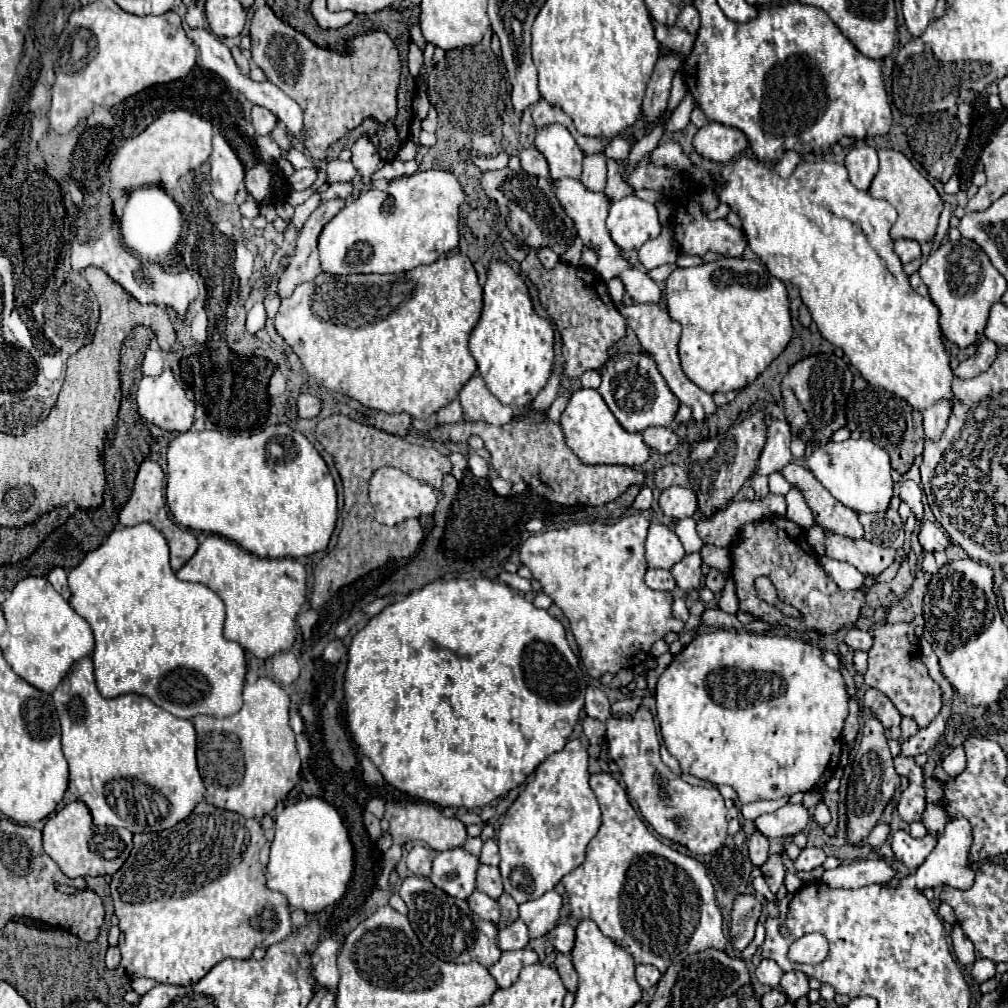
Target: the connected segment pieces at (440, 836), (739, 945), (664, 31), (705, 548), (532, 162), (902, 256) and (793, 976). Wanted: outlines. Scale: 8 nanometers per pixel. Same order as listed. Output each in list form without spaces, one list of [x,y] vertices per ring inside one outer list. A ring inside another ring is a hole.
[[[389,802],[389,804],[385,804],[385,818],[391,824],[389,834],[393,836],[393,842],[399,842],[399,844],[421,840],[421,842],[427,842],[429,848],[443,852],[443,850],[459,848],[467,840],[465,824],[457,818],[443,816],[437,810],[437,806],[433,806],[429,802]]]
[[[737,894],[735,904],[731,908],[731,928],[729,928],[729,938],[731,946],[735,950],[745,950],[753,936],[755,936],[755,926],[761,918],[761,902],[753,894]]]
[[[651,17],[655,29],[655,37],[661,45],[661,50],[670,49],[685,59],[692,51],[696,36],[676,26],[667,28]]]
[[[703,544],[699,552],[701,552],[703,562],[707,562],[709,566],[719,568],[725,576],[729,576],[729,572],[727,572],[727,568],[729,568],[729,550],[727,548],[719,548],[719,546],[713,546],[713,544]]]
[[[525,148],[519,152],[519,160],[521,160],[521,168],[527,172],[527,174],[533,174],[533,176],[543,176],[543,178],[549,178],[549,164],[545,160],[545,156],[537,150],[537,148]]]
[[[895,240],[895,254],[899,256],[899,260],[903,264],[911,262],[911,260],[915,260],[915,258],[921,256],[919,242],[915,242],[915,240]]]
[[[785,972],[779,982],[781,990],[787,994],[789,1002],[797,1002],[809,992],[809,978],[803,972]]]

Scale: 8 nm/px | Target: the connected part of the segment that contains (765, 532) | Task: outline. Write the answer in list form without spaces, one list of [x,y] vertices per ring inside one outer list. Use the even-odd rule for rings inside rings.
[[[771,516],[763,518],[761,522],[745,524],[731,552],[735,562],[733,580],[737,588],[739,610],[749,612],[763,622],[789,626],[793,630],[815,630],[819,634],[835,634],[843,626],[855,624],[861,608],[865,606],[863,592],[845,592],[823,572],[815,552],[805,540],[805,532],[797,524],[791,524],[787,518]],[[759,576],[771,578],[771,582],[777,588],[779,600],[801,610],[803,618],[787,618],[775,606],[759,600],[755,592],[755,578]]]

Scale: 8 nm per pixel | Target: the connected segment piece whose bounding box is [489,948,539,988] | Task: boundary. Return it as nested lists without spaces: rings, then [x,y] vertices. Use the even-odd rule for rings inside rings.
[[[523,948],[517,952],[503,952],[501,960],[489,968],[491,976],[497,980],[499,988],[509,988],[511,984],[517,982],[517,976],[521,972],[521,968],[529,966],[529,964],[537,964],[539,958],[531,948]]]

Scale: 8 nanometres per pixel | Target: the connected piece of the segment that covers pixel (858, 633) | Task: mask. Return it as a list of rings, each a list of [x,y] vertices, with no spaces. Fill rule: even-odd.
[[[853,628],[847,632],[845,636],[845,644],[851,646],[853,650],[863,650],[867,652],[871,646],[873,646],[873,634],[865,632],[865,630],[859,630],[859,628]]]

